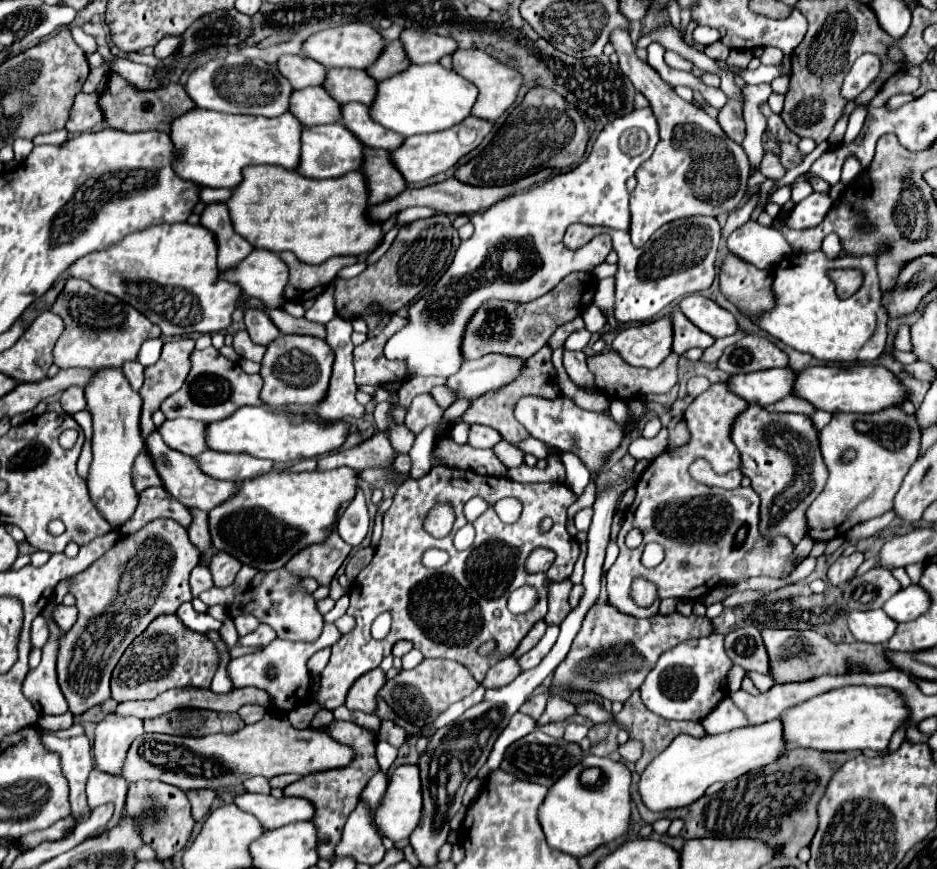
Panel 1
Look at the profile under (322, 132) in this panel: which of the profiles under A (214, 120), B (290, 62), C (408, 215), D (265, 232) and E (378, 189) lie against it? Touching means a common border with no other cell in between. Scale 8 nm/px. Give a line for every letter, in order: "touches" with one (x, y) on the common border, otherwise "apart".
A: touches (300, 147)
B: apart
C: apart
D: touches (324, 178)
E: touches (362, 158)

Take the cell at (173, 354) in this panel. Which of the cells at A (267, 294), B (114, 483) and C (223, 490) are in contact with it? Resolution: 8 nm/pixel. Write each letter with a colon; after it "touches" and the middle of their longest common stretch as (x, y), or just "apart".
A: apart
B: touches (140, 416)
C: touches (149, 434)

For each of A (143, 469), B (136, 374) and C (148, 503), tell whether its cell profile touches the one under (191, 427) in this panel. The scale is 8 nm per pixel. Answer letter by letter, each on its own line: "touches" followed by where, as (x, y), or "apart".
A: apart
B: apart
C: apart

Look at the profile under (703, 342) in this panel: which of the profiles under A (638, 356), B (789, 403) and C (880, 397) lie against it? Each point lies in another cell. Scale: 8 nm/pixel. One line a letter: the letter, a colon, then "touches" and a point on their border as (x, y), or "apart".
A: touches (672, 330)
B: apart
C: apart

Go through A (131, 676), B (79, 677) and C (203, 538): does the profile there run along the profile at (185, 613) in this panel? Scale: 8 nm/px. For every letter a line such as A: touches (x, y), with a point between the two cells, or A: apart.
A: touches (188, 627)
B: touches (180, 605)
C: apart

